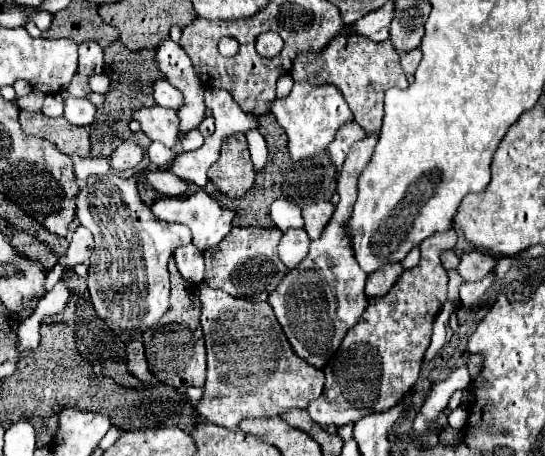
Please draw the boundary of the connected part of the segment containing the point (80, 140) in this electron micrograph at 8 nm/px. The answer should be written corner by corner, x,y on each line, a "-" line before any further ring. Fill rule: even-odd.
20,113
20,125
22,131
30,137
40,137
48,139
54,143
62,153
66,155
80,155
80,157
90,157
90,135
84,127
70,125
64,117
50,119
44,113

